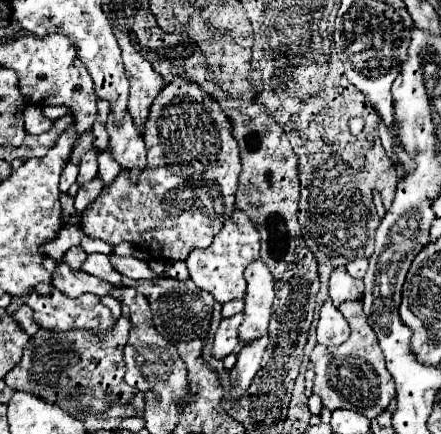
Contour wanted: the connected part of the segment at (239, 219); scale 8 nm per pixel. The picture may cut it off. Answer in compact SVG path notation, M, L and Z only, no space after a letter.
M236 209L232 213L232 217L224 223L222 231L218 233L218 237L214 237L214 243L206 249L196 249L194 253L190 253L190 257L186 259L188 271L190 271L190 279L206 289L208 293L212 293L212 297L218 303L228 303L234 299L242 299L246 295L246 281L244 281L244 269L258 259L260 253L260 241L258 241L258 231L254 229L252 221L240 211Z

